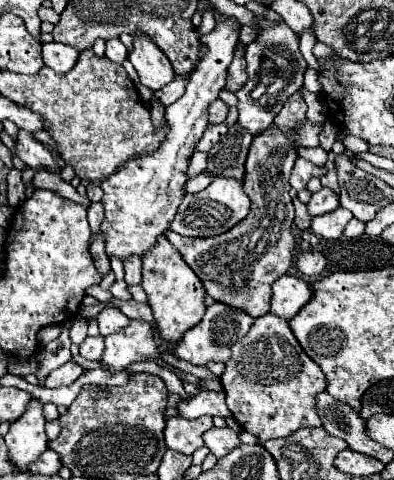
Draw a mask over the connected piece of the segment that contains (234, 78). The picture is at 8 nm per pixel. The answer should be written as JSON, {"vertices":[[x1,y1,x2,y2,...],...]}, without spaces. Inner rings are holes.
{"vertices":[[246,47,235,49,231,67,227,69,225,89,231,91,231,93,237,93,243,87,243,83,247,83,245,50]]}

